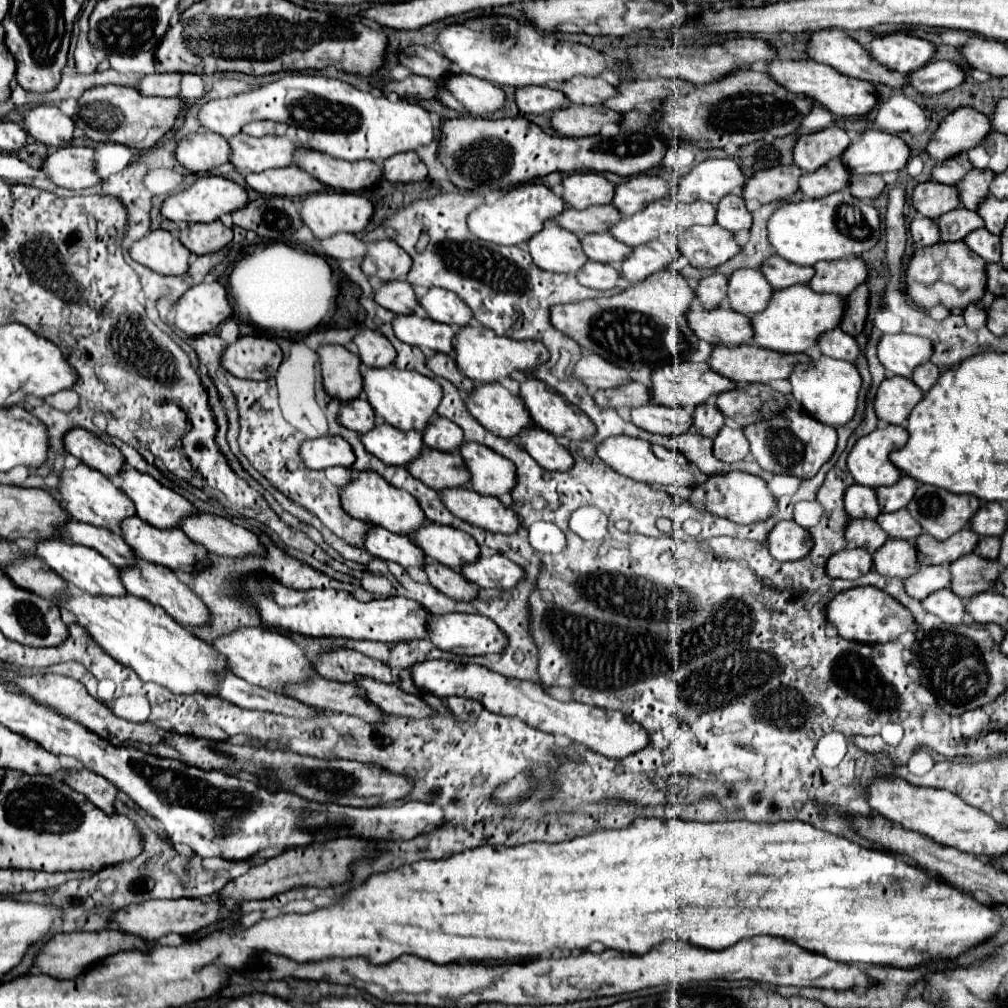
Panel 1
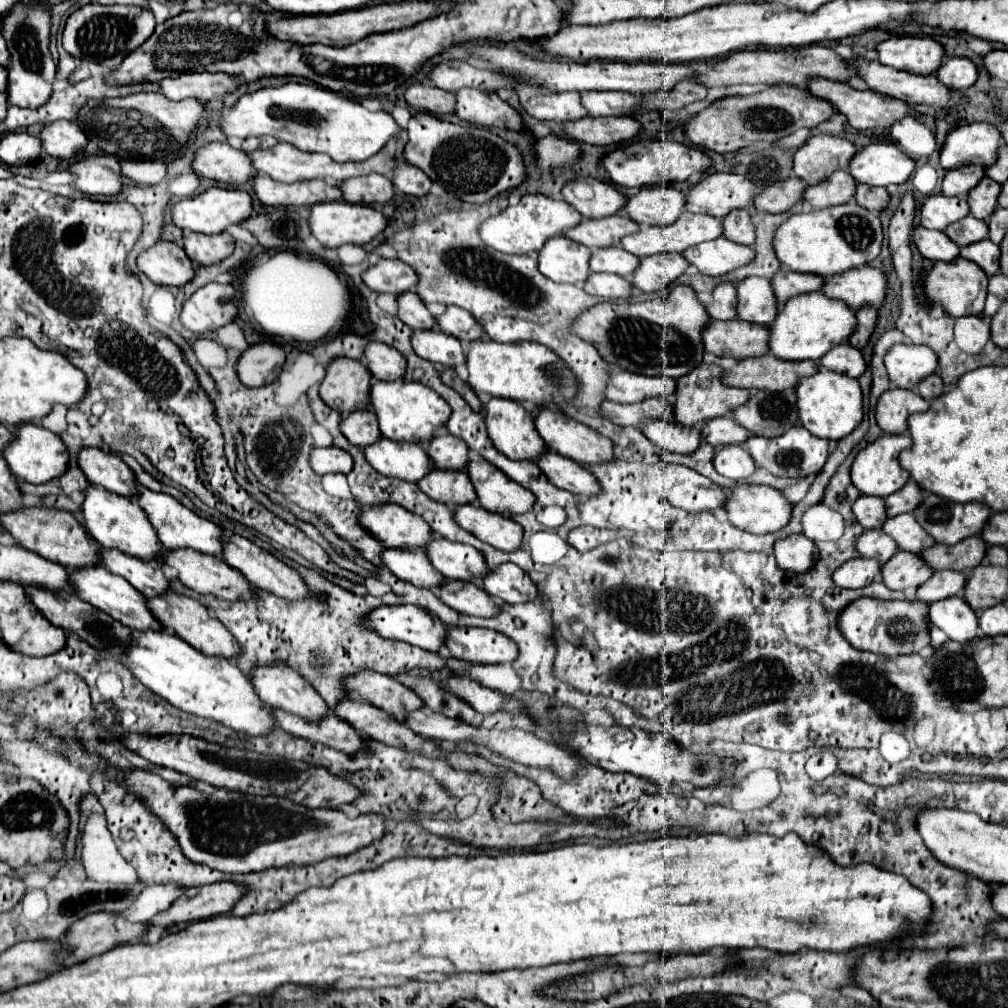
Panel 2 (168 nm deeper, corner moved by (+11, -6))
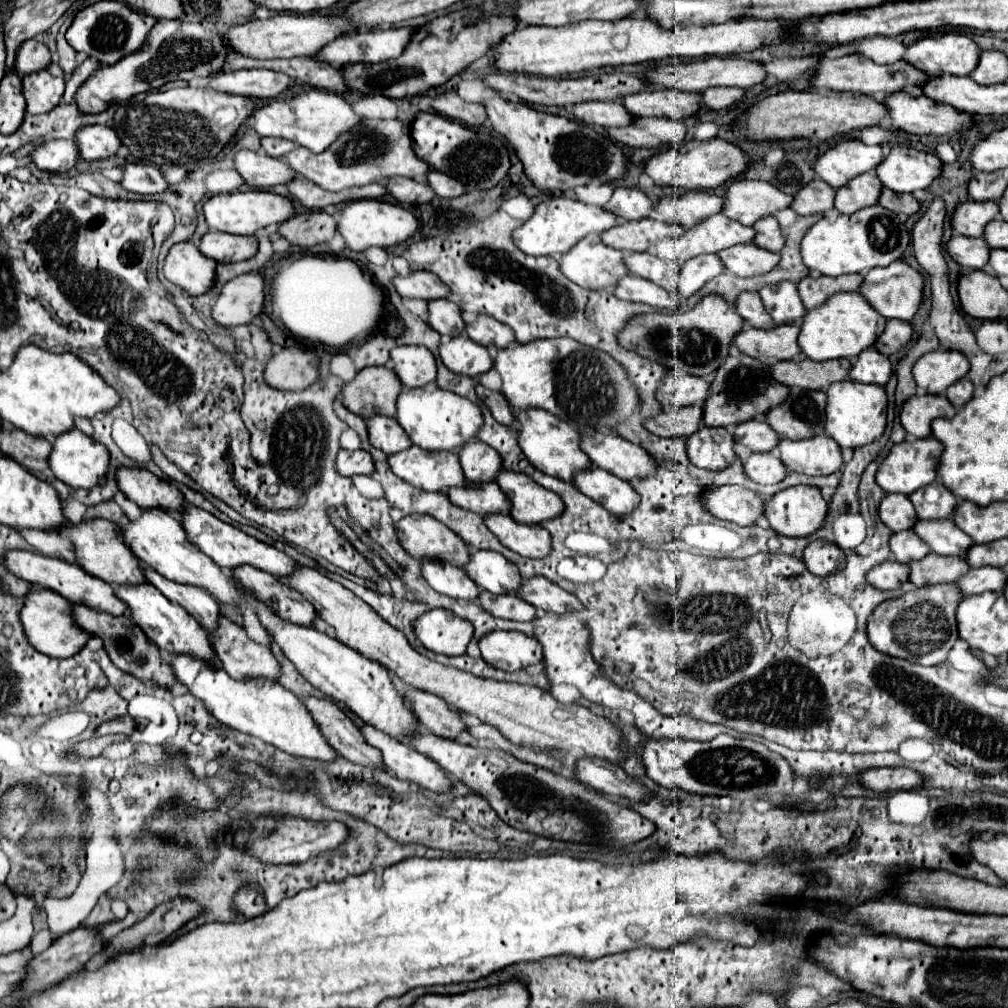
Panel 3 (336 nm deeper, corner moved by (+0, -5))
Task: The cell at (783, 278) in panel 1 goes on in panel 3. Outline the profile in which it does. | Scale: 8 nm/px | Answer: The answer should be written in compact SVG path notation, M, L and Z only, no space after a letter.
M811 274L807 278L803 278L797 286L799 286L799 294L801 300L805 304L807 310L819 308L821 304L825 304L827 298L831 298L837 292L853 292L859 290L859 286L863 284L863 276L823 276L823 274Z

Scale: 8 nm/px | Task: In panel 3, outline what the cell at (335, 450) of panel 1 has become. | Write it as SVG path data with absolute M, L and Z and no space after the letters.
M339 450L337 454L337 472L341 476L355 476L355 474L373 474L375 464L369 452L365 450Z

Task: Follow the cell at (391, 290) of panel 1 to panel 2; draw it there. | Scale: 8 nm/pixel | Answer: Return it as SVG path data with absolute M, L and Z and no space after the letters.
M404 291L396 297L398 301L398 319L404 321L410 329L432 329L436 325L434 317L428 313L420 297L412 291Z

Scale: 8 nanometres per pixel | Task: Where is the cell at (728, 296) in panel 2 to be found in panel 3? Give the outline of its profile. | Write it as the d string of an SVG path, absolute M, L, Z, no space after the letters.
M743 292L737 298L737 312L749 322L753 328L773 328L775 322L765 310L761 298L757 292Z

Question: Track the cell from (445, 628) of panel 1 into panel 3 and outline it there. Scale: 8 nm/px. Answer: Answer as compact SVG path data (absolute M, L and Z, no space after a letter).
M489 632L479 640L481 656L497 670L517 672L543 660L541 644L521 632Z

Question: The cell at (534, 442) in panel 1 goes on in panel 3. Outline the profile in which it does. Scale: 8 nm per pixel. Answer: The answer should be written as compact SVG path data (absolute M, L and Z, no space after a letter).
M595 466L575 474L573 484L585 496L599 502L603 508L607 508L615 516L631 514L639 506L639 500L641 500L629 482Z

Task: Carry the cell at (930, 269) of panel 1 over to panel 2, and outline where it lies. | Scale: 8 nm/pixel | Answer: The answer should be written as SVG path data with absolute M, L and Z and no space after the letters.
M956 257L950 263L934 261L930 269L920 271L922 277L922 289L926 299L930 301L930 307L942 307L952 317L964 317L964 315L980 315L984 301L986 301L986 281L988 275L978 269L972 261L966 261L962 257Z

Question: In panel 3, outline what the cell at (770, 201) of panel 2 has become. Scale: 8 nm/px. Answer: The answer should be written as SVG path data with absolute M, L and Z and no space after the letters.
M817 178L799 190L791 208L801 216L825 214L833 210L833 200L835 200L835 188Z

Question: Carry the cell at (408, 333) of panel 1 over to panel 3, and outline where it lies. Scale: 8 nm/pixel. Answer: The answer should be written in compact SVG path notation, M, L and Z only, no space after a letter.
M467 334L455 338L443 338L439 346L443 364L461 376L479 376L493 368L493 358L487 348L473 342Z

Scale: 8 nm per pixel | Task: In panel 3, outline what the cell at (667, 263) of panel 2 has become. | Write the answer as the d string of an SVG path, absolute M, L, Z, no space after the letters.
M717 254L695 256L693 260L687 260L685 264L681 264L681 272L673 282L673 286L677 292L683 294L683 298L689 298L695 292L699 292L709 280L717 278L723 272L725 272L725 266Z

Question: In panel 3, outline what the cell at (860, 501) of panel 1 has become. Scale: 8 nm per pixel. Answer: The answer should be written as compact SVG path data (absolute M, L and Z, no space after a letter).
M887 494L879 506L879 518L893 532L909 530L919 520L909 496L903 494Z

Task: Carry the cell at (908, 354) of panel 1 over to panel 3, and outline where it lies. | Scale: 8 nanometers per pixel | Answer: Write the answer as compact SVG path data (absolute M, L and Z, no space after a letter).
M935 350L921 356L913 368L913 376L921 392L943 394L951 384L967 376L969 360L957 350Z

